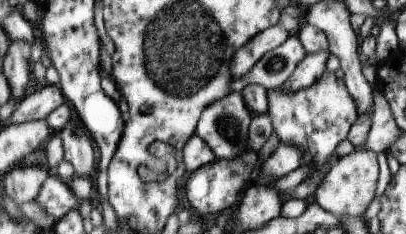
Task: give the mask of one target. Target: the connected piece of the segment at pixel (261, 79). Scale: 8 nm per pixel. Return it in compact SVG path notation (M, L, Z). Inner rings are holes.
M291 33L288 40L267 52L241 80L231 82L231 88L239 93L249 84L257 84L267 91L277 89L291 77L306 54L297 34Z

